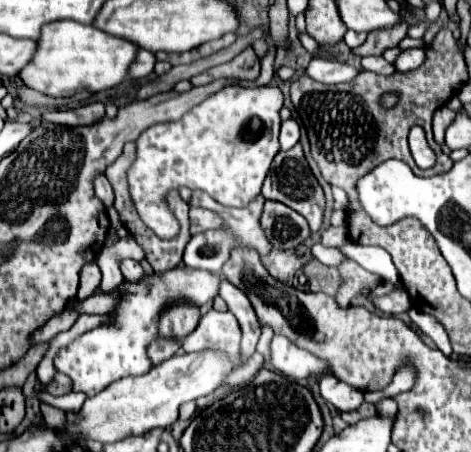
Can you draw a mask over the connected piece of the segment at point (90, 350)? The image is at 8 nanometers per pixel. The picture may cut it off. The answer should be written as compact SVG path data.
M179 266L161 274L145 274L139 282L123 280L117 286L117 290L123 296L115 310L109 312L111 320L81 334L71 344L61 348L55 356L55 368L73 380L73 392L83 392L89 398L105 390L115 380L121 380L125 376L141 376L149 372L153 364L147 356L147 348L153 342L153 338L157 338L159 316L179 302L203 306L205 302L213 300L219 292L219 276Z

